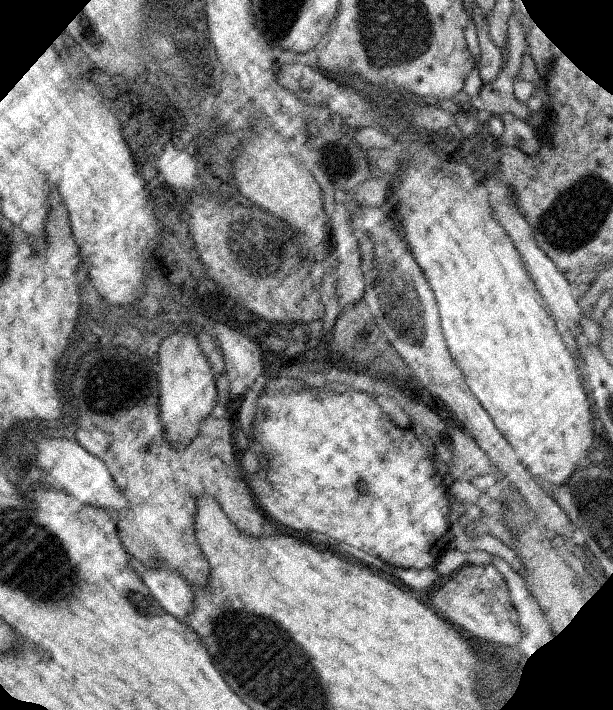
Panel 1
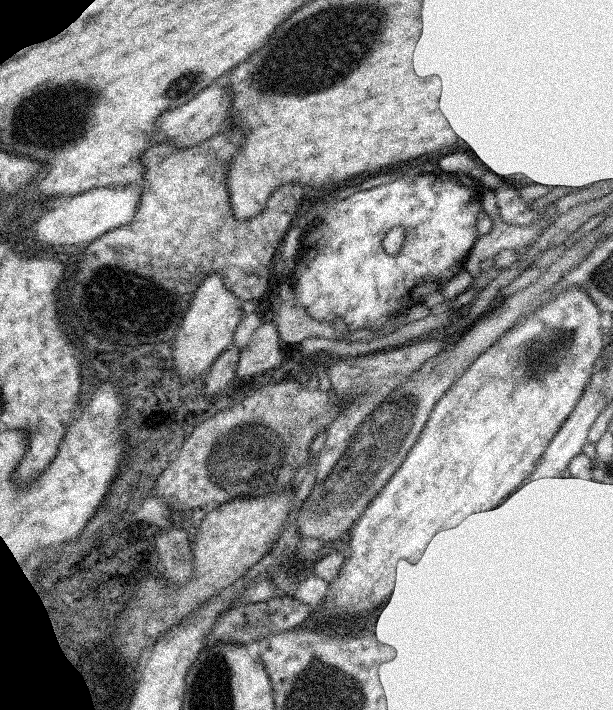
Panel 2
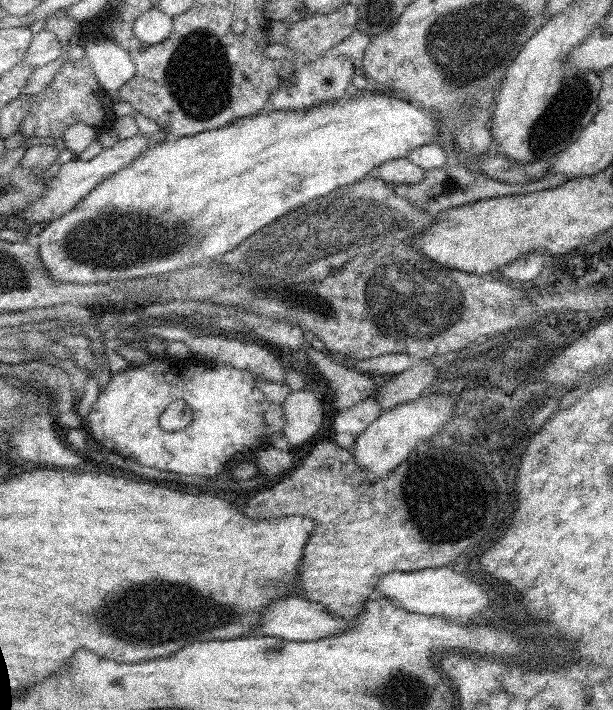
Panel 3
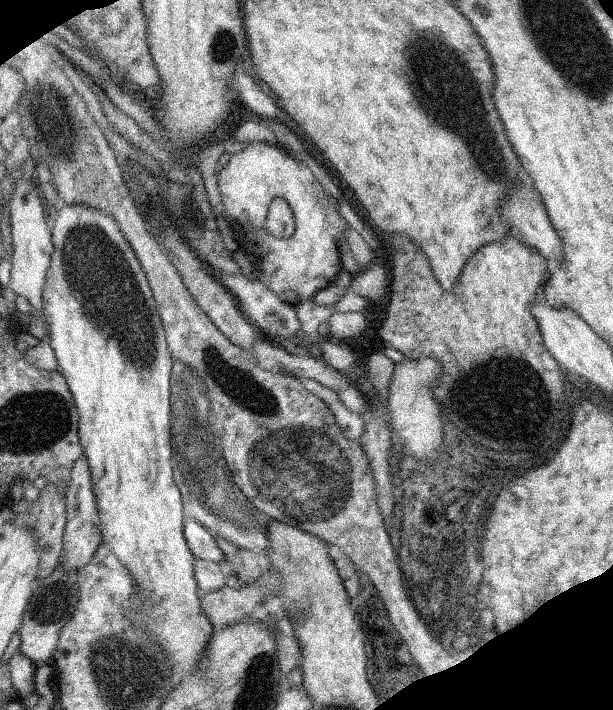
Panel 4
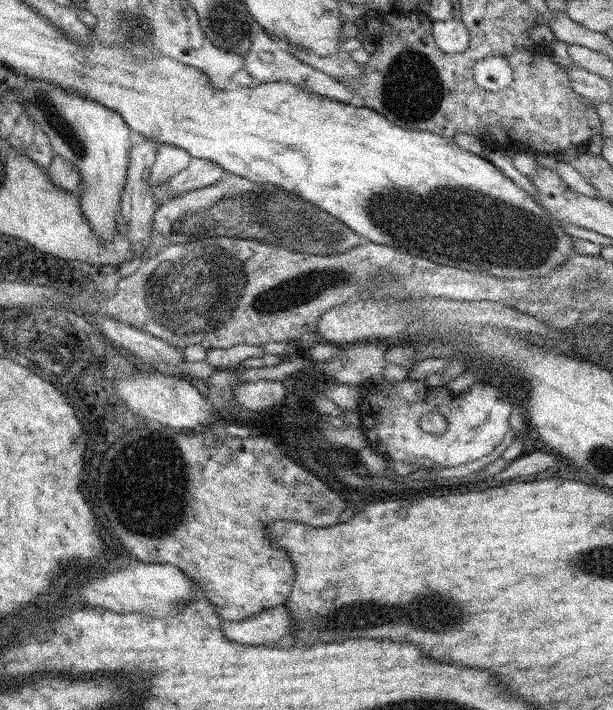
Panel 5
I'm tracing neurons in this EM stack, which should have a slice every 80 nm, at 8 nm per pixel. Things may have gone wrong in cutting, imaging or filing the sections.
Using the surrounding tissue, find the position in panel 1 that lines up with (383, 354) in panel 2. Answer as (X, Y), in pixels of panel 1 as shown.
(377, 376)

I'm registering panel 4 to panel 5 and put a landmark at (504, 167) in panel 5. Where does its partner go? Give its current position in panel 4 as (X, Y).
(40, 314)

